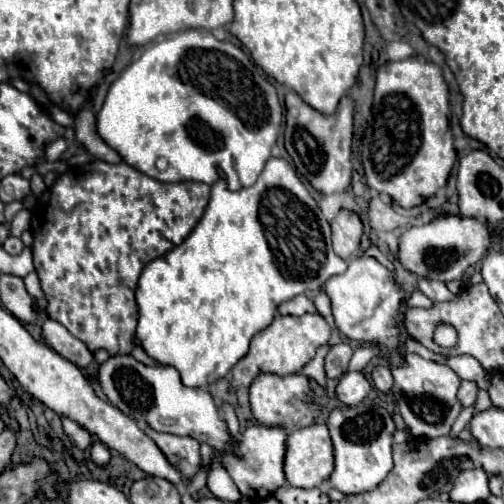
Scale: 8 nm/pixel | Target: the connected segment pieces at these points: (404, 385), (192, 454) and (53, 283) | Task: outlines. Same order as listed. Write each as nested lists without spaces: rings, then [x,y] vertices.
[[[402,352],[400,358],[404,360],[404,364],[392,368],[392,378],[394,378],[392,394],[400,408],[400,414],[408,424],[408,430],[416,438],[424,438],[424,440],[446,436],[456,416],[460,414],[460,404],[456,400],[460,378],[452,368],[444,364],[436,364],[432,360],[424,360],[418,354]]]
[[[146,426],[144,432],[158,444],[158,448],[166,454],[166,458],[176,466],[184,478],[194,478],[194,474],[200,470],[200,442],[194,438],[174,436],[156,432],[154,428]]]
[[[96,160],[86,166],[76,166],[60,174],[52,188],[42,192],[34,210],[30,232],[34,236],[32,254],[34,266],[48,298],[48,314],[52,320],[64,324],[70,334],[88,344],[94,352],[98,348],[110,354],[132,352],[134,332],[138,324],[138,308],[134,290],[142,268],[176,248],[198,224],[210,198],[210,186],[202,182],[158,182],[126,162],[108,164]]]

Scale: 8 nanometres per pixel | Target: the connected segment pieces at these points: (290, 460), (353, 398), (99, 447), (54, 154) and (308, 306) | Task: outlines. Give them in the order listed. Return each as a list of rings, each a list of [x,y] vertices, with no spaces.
[[[312,424],[312,426],[300,428],[288,434],[284,472],[286,472],[286,480],[290,482],[290,486],[320,488],[324,482],[328,482],[332,470],[334,470],[334,446],[332,446],[326,424]]]
[[[346,372],[340,376],[340,382],[336,386],[336,398],[342,404],[354,408],[368,396],[370,390],[372,390],[372,386],[364,378],[362,372]]]
[[[94,440],[90,444],[90,456],[92,460],[98,464],[98,466],[104,466],[108,460],[110,460],[110,450],[100,442],[100,440]]]
[[[58,138],[56,142],[50,142],[50,144],[46,146],[46,160],[48,160],[48,162],[58,160],[66,150],[68,150],[68,144],[66,144],[64,138]]]
[[[300,294],[300,296],[294,296],[288,302],[282,302],[278,306],[278,312],[290,314],[290,316],[300,316],[300,314],[306,314],[306,312],[316,312],[316,308],[314,308],[312,300],[308,300],[304,294]]]

